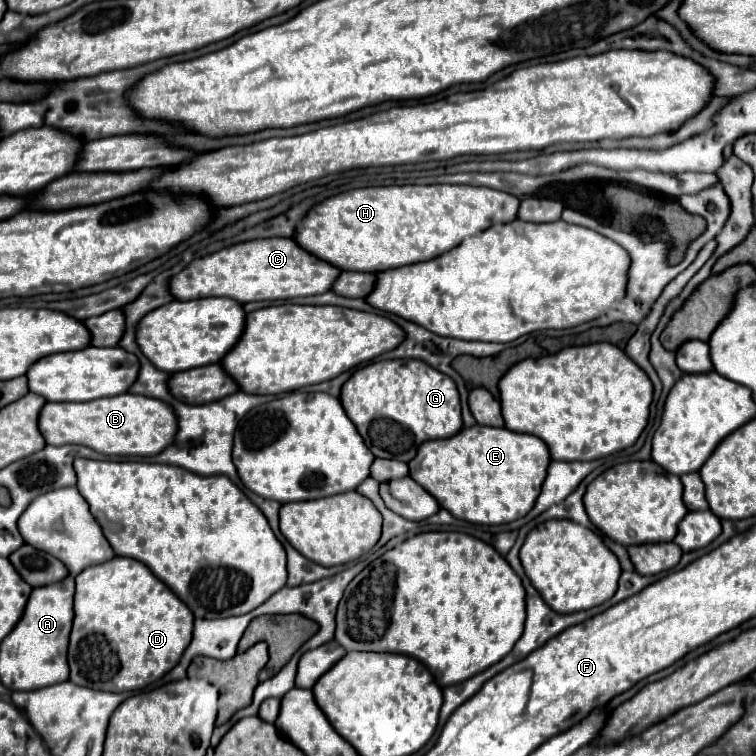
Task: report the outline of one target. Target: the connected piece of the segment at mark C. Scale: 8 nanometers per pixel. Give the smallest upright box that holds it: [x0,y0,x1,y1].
[170,237,338,303]

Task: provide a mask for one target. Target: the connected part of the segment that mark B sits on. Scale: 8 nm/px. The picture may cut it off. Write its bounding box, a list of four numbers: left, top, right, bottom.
[38,393,176,457]

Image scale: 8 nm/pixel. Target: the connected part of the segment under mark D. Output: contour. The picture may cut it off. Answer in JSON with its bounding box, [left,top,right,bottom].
[68,557,194,691]

